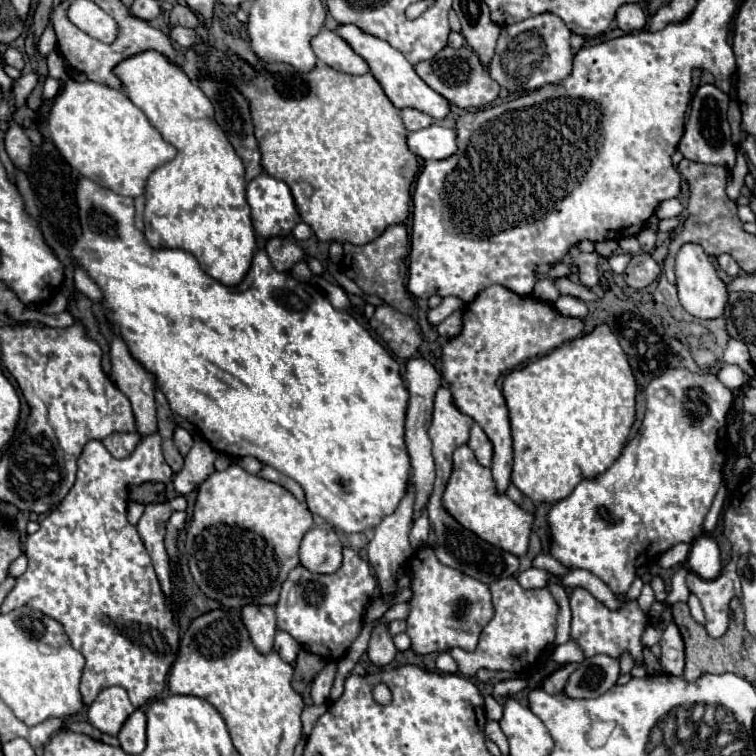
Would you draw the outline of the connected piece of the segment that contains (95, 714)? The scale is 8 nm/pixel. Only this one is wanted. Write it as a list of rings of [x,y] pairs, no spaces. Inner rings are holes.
[[[106,687],[90,705],[88,719],[102,733],[116,735],[132,711],[134,707],[122,687]]]

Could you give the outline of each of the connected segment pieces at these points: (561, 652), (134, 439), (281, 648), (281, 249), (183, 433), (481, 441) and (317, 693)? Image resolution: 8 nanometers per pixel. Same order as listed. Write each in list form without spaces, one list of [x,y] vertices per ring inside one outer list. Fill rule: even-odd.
[[[570,639],[568,643],[558,645],[558,647],[552,651],[552,655],[550,655],[550,661],[552,661],[552,663],[560,663],[560,665],[566,665],[566,663],[582,663],[584,659],[586,659],[586,657],[584,657],[580,645],[578,645],[574,639]]]
[[[112,433],[102,443],[116,459],[124,459],[136,449],[138,441],[140,437],[136,433]]]
[[[276,631],[276,639],[274,639],[274,651],[280,653],[280,657],[286,661],[286,663],[294,663],[298,653],[300,653],[300,643],[290,637],[290,633],[286,631]]]
[[[280,237],[268,239],[266,253],[278,271],[290,271],[298,261],[306,259],[306,253],[302,247],[298,247],[296,243],[288,239],[280,239]]]
[[[178,427],[178,429],[174,431],[174,445],[178,447],[178,451],[180,451],[182,455],[186,455],[186,453],[190,451],[190,447],[192,447],[192,435],[190,435],[186,429]]]
[[[478,423],[472,425],[468,447],[474,451],[480,465],[490,467],[490,463],[492,463],[492,443],[490,443],[490,439],[486,437],[486,433],[482,431],[482,427]]]
[[[330,661],[320,671],[320,675],[314,679],[314,685],[312,685],[312,701],[314,701],[314,705],[322,705],[328,699],[332,681],[336,677],[336,671],[338,671],[338,661]]]

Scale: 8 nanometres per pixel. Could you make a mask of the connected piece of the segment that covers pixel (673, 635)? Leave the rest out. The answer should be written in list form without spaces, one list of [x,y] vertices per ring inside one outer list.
[[[670,623],[664,629],[664,635],[660,639],[660,647],[662,647],[662,653],[660,653],[662,669],[666,673],[680,677],[684,671],[684,643],[682,643],[680,631],[674,623]]]

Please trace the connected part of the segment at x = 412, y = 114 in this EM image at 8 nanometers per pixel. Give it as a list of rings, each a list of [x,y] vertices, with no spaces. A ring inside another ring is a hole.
[[[406,107],[400,113],[402,113],[402,121],[404,121],[408,131],[418,131],[418,129],[430,127],[430,123],[432,123],[430,115],[426,115],[426,113],[418,111],[418,109],[412,109],[412,107]]]

